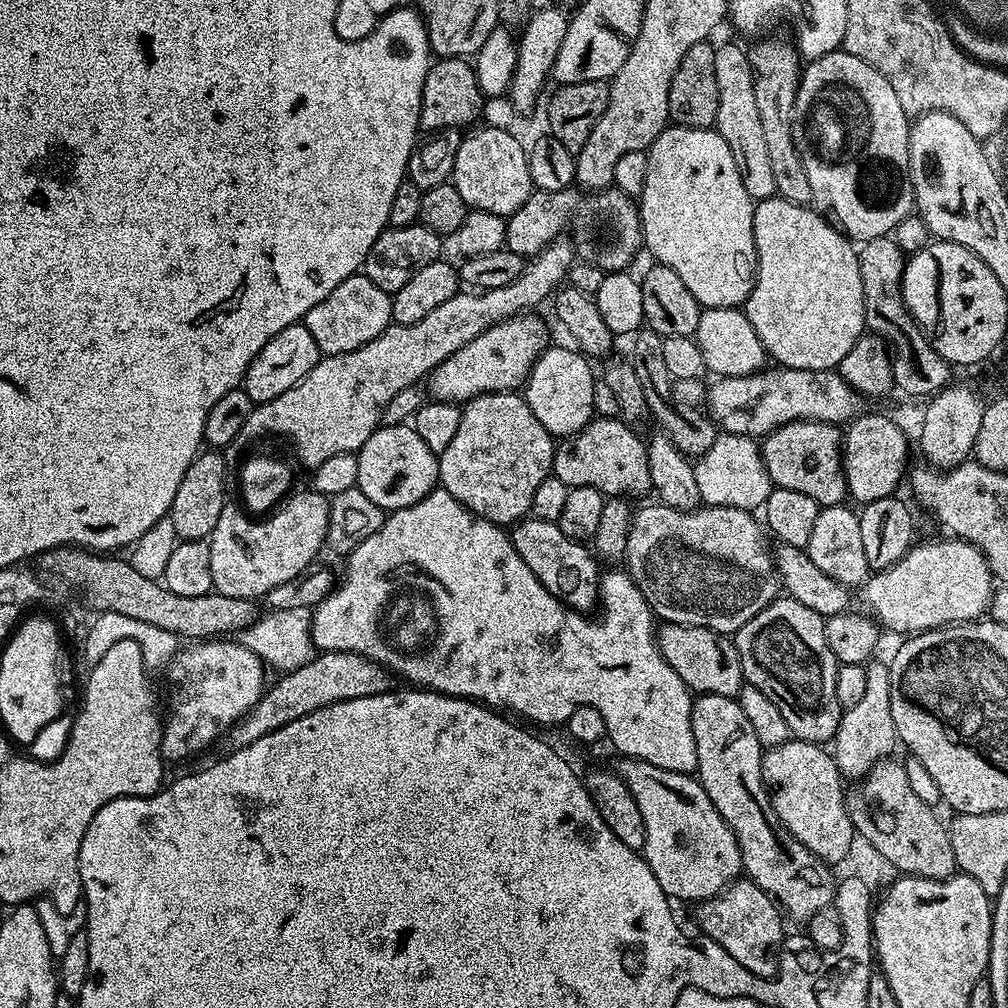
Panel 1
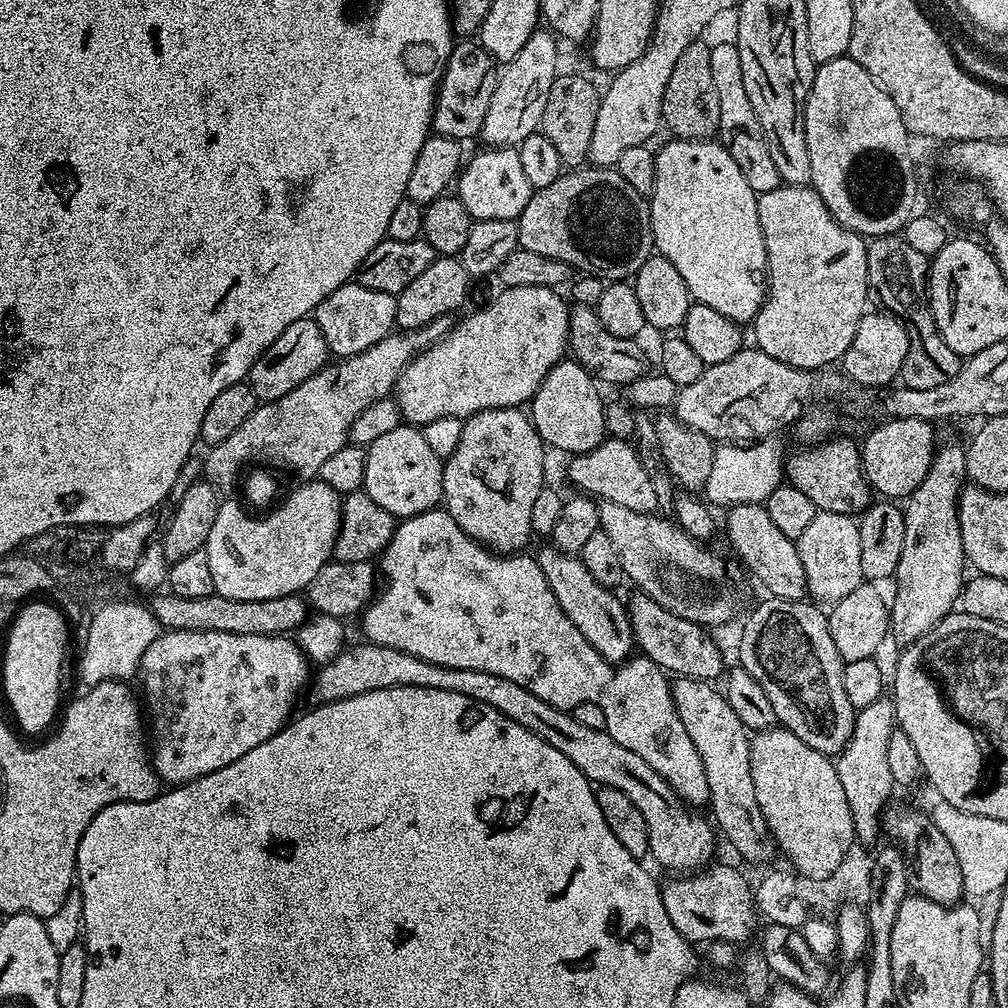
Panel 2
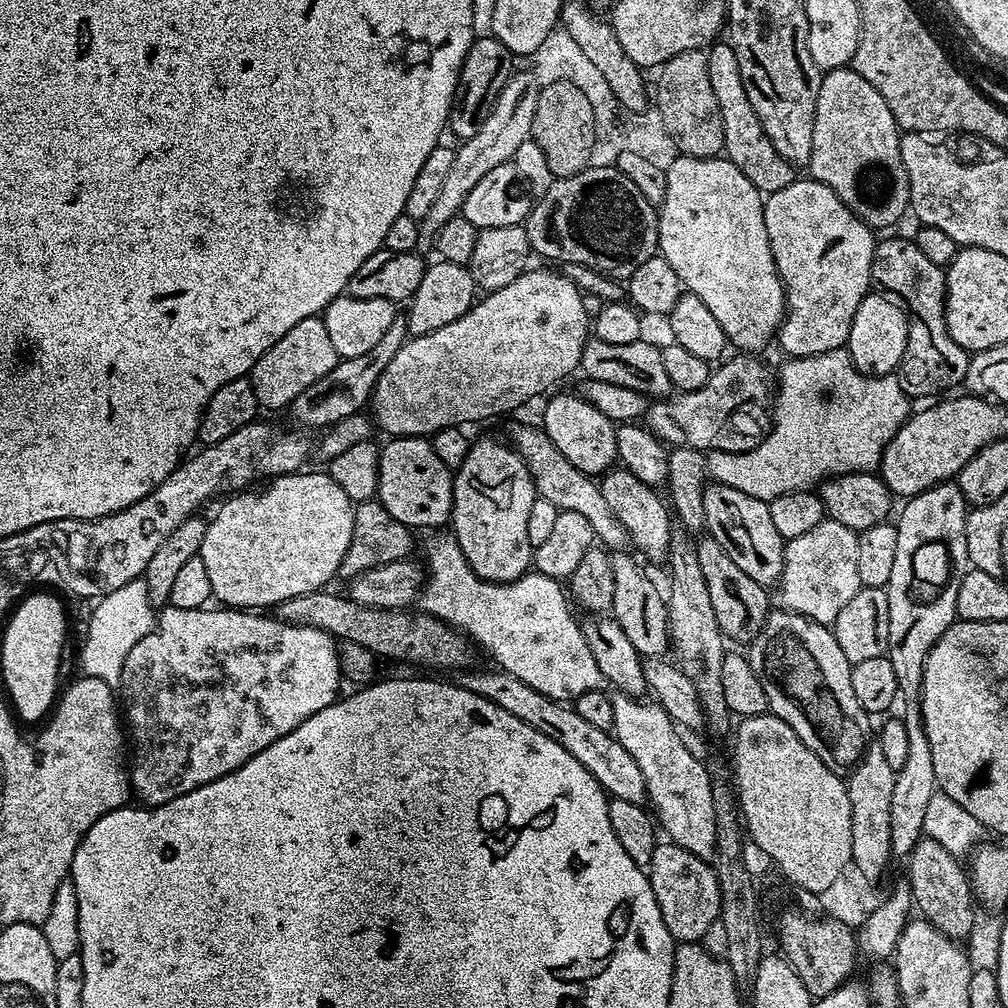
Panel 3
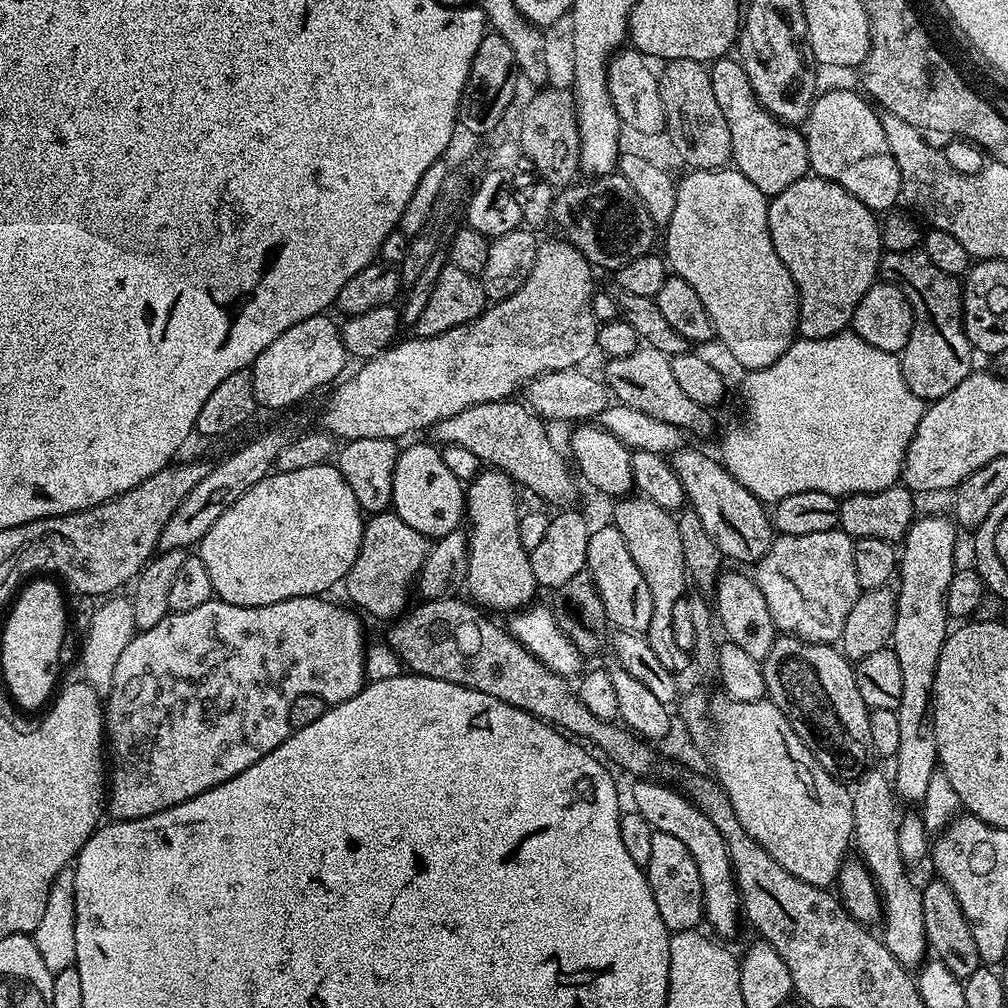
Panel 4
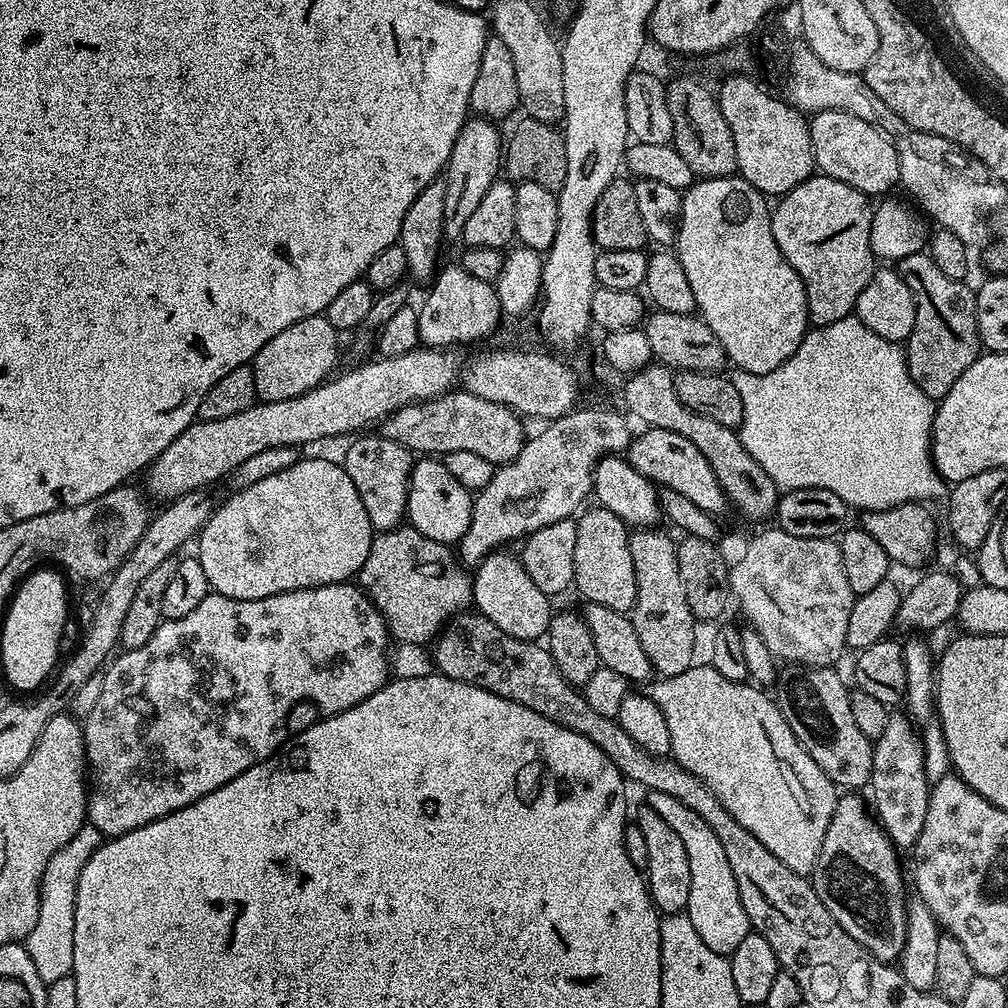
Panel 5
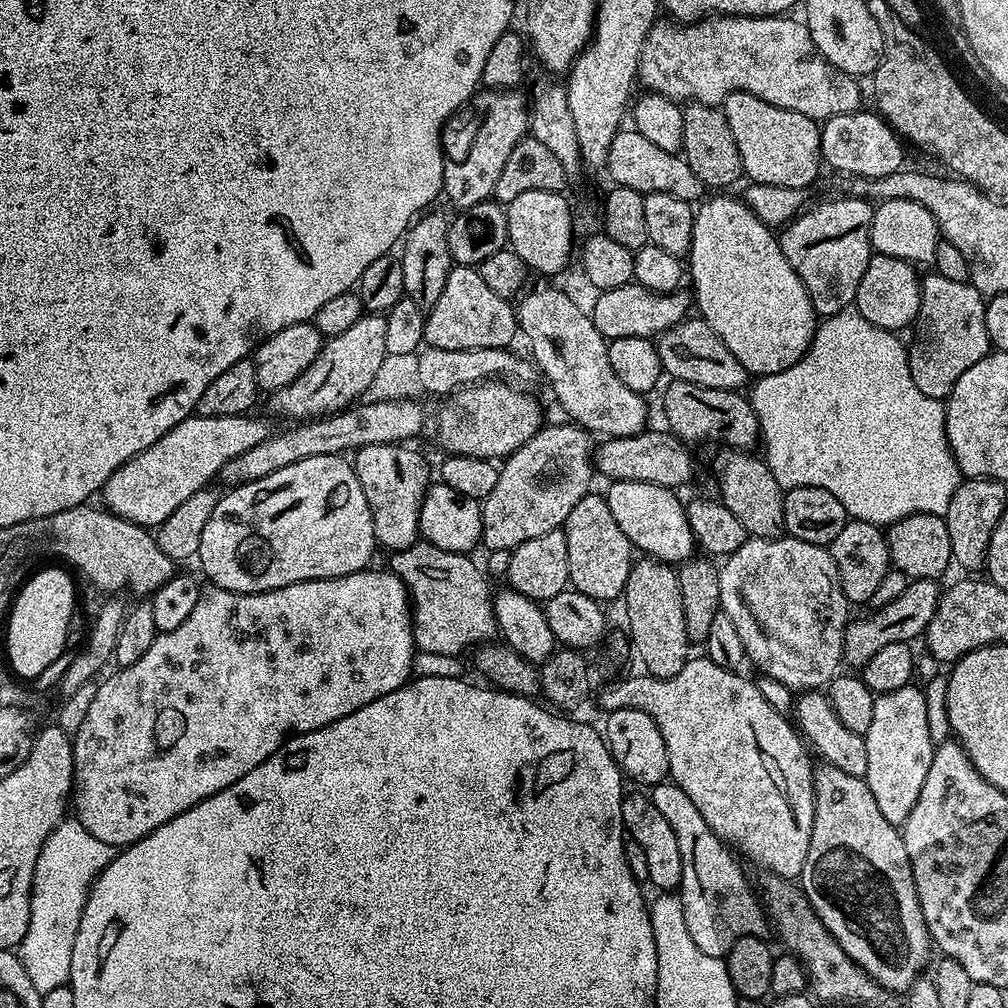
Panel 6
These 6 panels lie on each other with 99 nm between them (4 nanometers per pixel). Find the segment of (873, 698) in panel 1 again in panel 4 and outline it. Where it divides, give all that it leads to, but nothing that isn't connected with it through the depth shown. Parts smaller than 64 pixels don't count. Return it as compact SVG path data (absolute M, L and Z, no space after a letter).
M864 771L850 788L854 810L854 852L856 850L860 863L867 866L876 889L880 891L884 924L882 939L886 950L890 950L890 954L894 954L905 968L912 970L925 963L929 951L926 918L922 918L922 891L912 885L908 877L909 865L902 862L902 853L898 851L898 800L894 795L893 781L889 777L887 780L880 772L872 771Z

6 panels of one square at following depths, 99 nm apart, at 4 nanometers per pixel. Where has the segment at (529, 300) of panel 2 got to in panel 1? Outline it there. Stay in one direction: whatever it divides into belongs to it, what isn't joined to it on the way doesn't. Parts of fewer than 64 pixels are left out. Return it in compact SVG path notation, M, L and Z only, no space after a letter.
M536 314L511 316L490 326L474 342L462 346L430 373L431 395L437 400L467 402L487 392L511 392L527 381L534 362L549 347L550 328Z

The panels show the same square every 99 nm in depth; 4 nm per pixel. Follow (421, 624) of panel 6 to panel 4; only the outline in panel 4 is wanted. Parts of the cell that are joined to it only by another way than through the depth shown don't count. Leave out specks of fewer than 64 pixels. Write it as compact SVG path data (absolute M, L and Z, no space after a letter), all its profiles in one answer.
M373 512L364 521L362 546L358 550L358 558L354 558L354 566L350 566L344 575L342 588L348 591L349 598L353 600L351 603L357 609L365 608L370 615L383 622L391 622L409 607L408 591L411 588L413 591L414 581L429 551L429 537L406 526L395 512Z

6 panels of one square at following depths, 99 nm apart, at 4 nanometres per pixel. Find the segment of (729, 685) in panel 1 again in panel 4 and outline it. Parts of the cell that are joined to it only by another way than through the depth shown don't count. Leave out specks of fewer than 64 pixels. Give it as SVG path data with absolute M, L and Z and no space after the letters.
M605 522L597 532L595 529L589 535L586 570L592 575L594 586L602 598L609 625L622 632L647 633L653 610L650 586L646 578L642 578L642 570L634 566L634 558L630 558L630 550L626 550L626 542L622 542L622 534L618 534L615 524Z

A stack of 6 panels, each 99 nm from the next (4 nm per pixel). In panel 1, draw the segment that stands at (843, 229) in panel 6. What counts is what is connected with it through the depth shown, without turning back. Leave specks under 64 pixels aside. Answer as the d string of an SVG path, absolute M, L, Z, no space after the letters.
M774 195L755 201L754 246L756 247L756 285L750 290L742 311L754 326L765 353L777 365L794 370L836 370L850 346L865 335L864 295L860 254L857 245L834 224L829 224L815 207L786 202Z

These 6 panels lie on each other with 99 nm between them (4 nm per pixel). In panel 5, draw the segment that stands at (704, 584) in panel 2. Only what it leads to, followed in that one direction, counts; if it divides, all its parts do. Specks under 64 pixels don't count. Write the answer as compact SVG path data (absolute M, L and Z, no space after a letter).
M453 390L434 400L402 406L382 422L382 434L403 444L413 454L442 458L454 450L470 450L486 458L486 462L499 466L518 458L526 439L523 423L525 421L505 404L478 398L478 394Z

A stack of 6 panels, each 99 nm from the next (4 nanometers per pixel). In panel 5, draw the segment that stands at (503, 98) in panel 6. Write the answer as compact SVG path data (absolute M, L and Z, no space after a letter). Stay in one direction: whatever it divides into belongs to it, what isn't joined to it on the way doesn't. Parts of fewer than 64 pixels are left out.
M472 118L460 131L456 145L448 159L446 175L446 214L442 214L445 241L459 241L464 234L466 221L474 214L478 202L486 198L486 190L501 175L502 172L502 136L495 123L483 118Z

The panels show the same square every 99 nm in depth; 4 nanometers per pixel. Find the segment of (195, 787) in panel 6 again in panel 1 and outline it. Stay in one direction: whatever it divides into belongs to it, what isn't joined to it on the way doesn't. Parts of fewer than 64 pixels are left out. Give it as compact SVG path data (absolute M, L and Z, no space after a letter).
M209 638L203 642L192 642L181 647L176 657L166 665L168 680L172 683L172 693L166 696L166 719L160 743L160 753L165 761L188 760L196 756L207 744L221 739L254 705L266 687L264 672L266 665L246 645L232 638Z

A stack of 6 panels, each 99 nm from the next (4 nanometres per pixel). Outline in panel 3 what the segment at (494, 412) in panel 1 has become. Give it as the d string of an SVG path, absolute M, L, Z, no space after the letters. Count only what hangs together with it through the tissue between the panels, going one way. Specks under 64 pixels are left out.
M476 440L466 462L452 477L451 535L456 537L466 562L483 580L505 584L525 576L534 564L530 546L530 510L537 500L530 470L511 443Z

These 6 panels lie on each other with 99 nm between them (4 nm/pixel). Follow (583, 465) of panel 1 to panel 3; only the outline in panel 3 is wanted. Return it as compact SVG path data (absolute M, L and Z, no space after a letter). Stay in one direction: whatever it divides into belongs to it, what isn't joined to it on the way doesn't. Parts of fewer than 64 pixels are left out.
M623 466L609 468L599 477L598 483L602 490L602 498L610 502L610 510L614 510L614 514L628 531L631 547L636 547L635 551L641 557L649 556L652 560L663 561L668 555L673 517L670 515L669 505L663 499L660 501L661 493L655 488L646 486L646 482L636 478Z

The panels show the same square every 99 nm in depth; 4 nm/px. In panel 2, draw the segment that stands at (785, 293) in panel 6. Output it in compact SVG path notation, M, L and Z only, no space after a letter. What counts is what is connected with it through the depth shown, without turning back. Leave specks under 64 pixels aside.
M679 138L669 139L669 144L664 144L656 152L656 177L654 178L654 190L650 197L650 218L652 219L652 242L655 251L659 255L666 257L674 270L682 274L682 282L686 282L688 295L697 304L710 306L710 310L718 310L726 318L730 318L736 324L747 325L756 319L758 310L764 305L766 295L766 273L768 270L768 259L766 258L766 242L762 238L762 226L758 222L758 195L754 190L750 190L750 182L746 182L746 177L742 175L742 170L734 163L734 158L724 148L723 144L715 139L711 140L682 140Z

